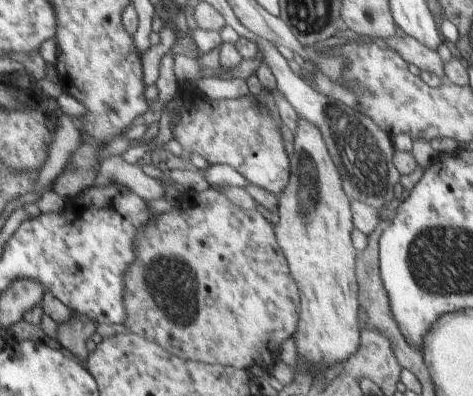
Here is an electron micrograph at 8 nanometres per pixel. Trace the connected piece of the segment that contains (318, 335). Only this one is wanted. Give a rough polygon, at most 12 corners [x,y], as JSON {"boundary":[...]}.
{"boundary":[[298,118],[272,234],[300,292],[296,356],[356,354],[350,201]]}

